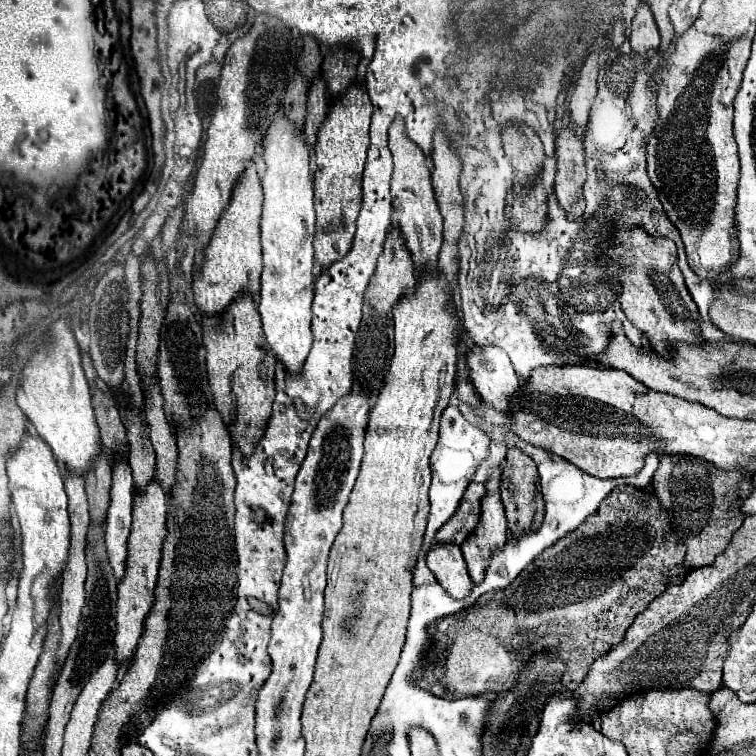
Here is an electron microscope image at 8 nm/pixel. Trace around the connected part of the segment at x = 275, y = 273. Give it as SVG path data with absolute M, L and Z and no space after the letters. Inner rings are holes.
M283 107L269 125L263 141L263 159L267 171L263 183L263 217L261 217L261 245L263 245L263 273L261 273L261 301L259 313L263 331L275 359L287 373L299 375L309 355L311 333L311 301L313 301L313 185L311 161L303 139L285 119Z

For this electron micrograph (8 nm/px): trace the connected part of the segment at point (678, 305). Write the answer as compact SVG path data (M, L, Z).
M635 227L633 231L617 231L613 247L607 251L613 259L623 267L621 285L623 291L619 295L621 307L627 319L643 333L649 341L651 349L657 351L663 359L669 359L667 345L673 347L677 341L703 345L705 337L699 331L699 309L691 299L683 273L677 267L677 247L671 239L659 237L651 239L643 229Z

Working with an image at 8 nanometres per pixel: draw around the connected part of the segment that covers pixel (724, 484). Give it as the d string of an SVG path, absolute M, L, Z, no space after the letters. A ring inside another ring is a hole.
M663 455L653 477L653 489L661 507L667 511L679 543L687 545L685 565L689 569L711 565L715 557L725 551L733 533L745 519L741 505L753 493L753 485L745 479L745 471L721 471L689 455Z

